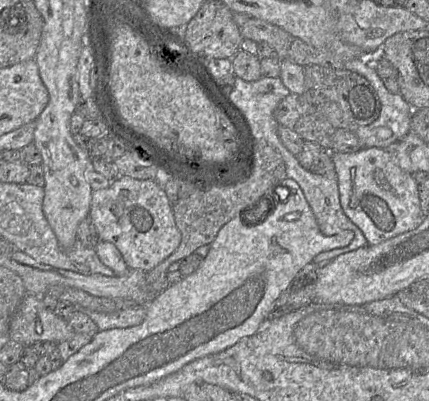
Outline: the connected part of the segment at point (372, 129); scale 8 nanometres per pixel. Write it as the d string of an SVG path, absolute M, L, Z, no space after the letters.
M359 58L346 61L344 68L364 76L376 90L381 103L379 117L371 124L360 126L355 130L360 146L362 148L392 148L392 146L402 139L410 131L413 108L405 101L400 93L391 93L378 76L373 65L373 58Z

